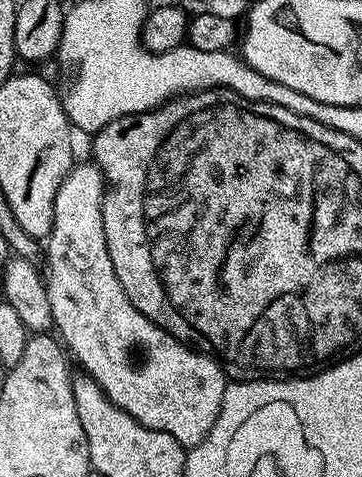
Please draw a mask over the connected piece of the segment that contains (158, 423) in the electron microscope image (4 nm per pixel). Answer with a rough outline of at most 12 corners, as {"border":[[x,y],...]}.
{"border":[[105,176],[59,187],[43,276],[56,332],[111,403],[198,445],[227,378],[127,299]]}

